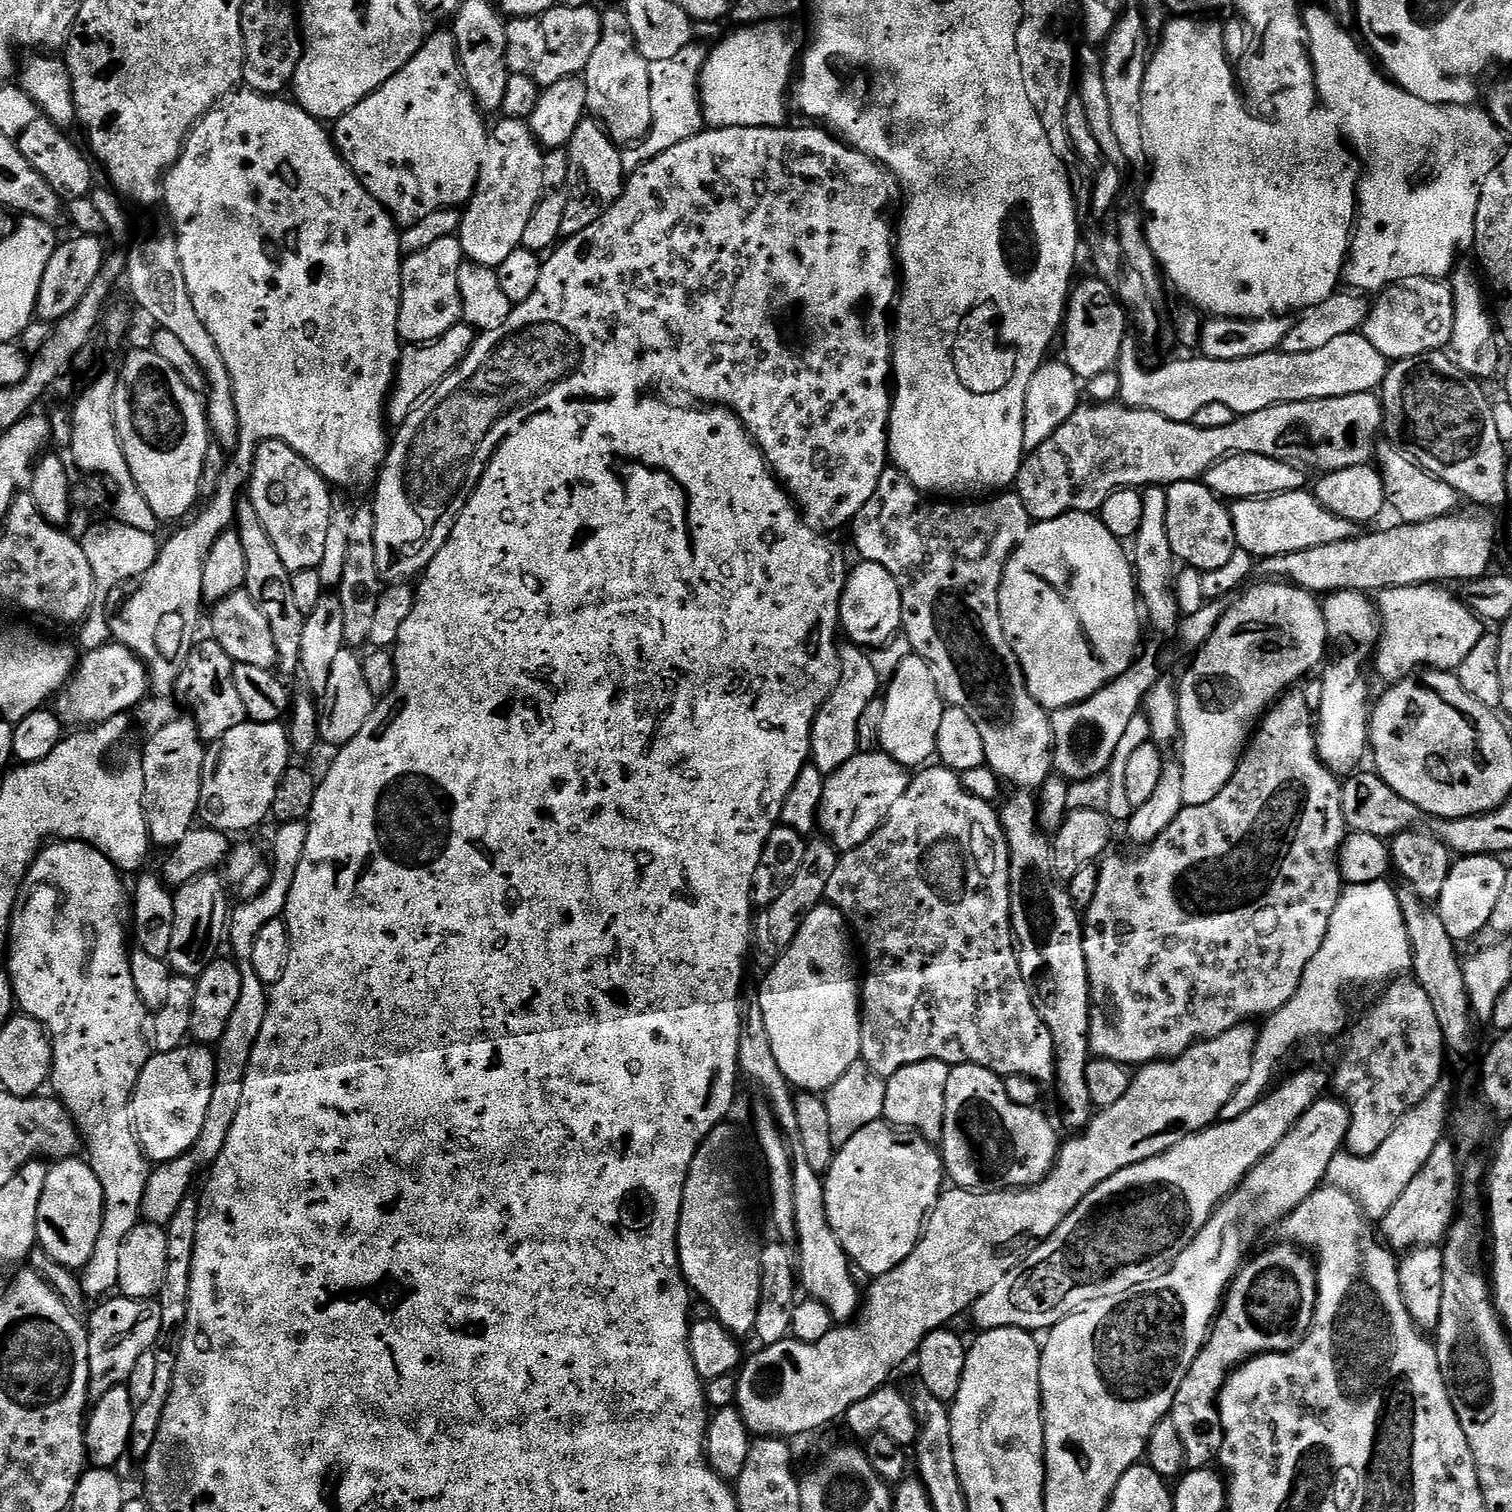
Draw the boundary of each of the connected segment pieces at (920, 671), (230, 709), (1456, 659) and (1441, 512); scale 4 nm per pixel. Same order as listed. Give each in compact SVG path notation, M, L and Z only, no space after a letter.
M907 656L902 666L898 666L898 670L892 675L892 679L887 681L882 699L884 713L880 748L909 770L927 765L931 761L928 759L936 756L938 726L942 726L942 714L946 707L944 697L940 695L934 682L931 666L921 656Z
M214 638L201 639L193 647L176 680L174 696L185 704L187 711L196 722L200 737L206 742L220 740L222 734L234 730L234 726L245 723L249 719L246 706L242 706L242 697L234 686L234 670L236 664L222 650L222 646Z
M1415 584L1386 588L1378 596L1378 623L1382 639L1374 668L1394 685L1417 670L1456 670L1466 654L1478 646L1478 638L1486 635L1485 625L1463 603L1459 595L1451 596L1440 584Z
M1381 443L1378 448L1378 471L1386 490L1387 507L1391 511L1393 508L1400 515L1399 519L1403 523L1430 522L1434 518L1451 516L1461 507L1460 493L1453 490L1446 482L1439 480L1434 474L1427 472L1423 466L1412 459L1407 451L1401 450L1395 443L1387 443Z

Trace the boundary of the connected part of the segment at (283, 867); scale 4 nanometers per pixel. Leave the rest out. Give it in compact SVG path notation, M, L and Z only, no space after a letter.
M284 822L272 836L272 858L270 856L271 876L269 884L261 893L248 899L241 899L240 905L233 907L226 929L227 943L232 943L231 955L237 961L251 961L254 954L254 941L266 922L274 922L284 915L284 907L290 898L290 886L294 886L294 874L298 874L298 862L302 862L302 850L306 850L307 823Z

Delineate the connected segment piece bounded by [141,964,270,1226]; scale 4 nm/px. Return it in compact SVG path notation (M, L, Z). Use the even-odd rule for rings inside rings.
M250 964L240 967L242 974L241 995L238 997L234 1011L230 1014L226 1031L219 1042L214 1046L215 1058L215 1082L211 1091L209 1109L206 1110L205 1121L198 1140L191 1150L178 1159L157 1165L148 1175L146 1194L143 1195L141 1217L150 1224L166 1226L169 1219L174 1216L174 1211L184 1201L191 1191L191 1184L196 1174L211 1167L218 1158L230 1132L230 1126L234 1124L235 1115L242 1104L242 1091L245 1086L246 1070L249 1068L250 1054L253 1053L253 1044L257 1041L258 1034L266 1018L268 1009L269 991L267 985L261 982L258 974Z

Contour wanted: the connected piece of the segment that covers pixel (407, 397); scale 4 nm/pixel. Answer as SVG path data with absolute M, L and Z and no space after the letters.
M461 322L446 330L442 338L432 340L428 344L407 345L401 351L400 362L396 365L396 383L392 385L386 405L387 419L391 423L393 420L393 425L396 426L403 424L413 408L417 407L428 393L433 392L463 362L466 354L470 354L477 335L476 329Z

